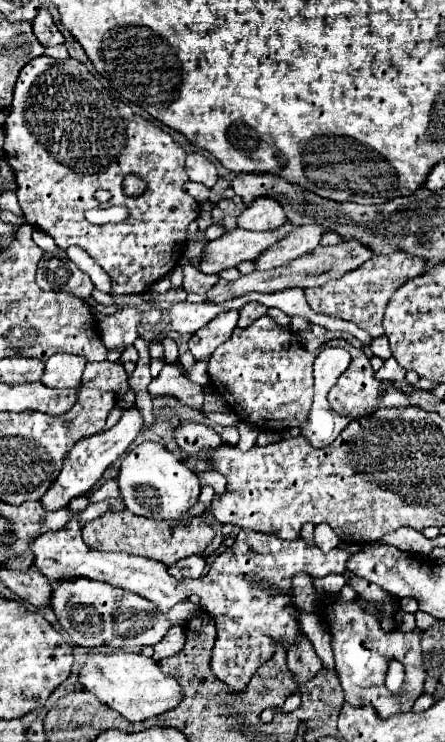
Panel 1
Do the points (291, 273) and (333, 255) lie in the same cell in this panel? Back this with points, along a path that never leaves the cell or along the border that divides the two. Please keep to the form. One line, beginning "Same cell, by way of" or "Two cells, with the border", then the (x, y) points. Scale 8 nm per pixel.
Same cell, by way of (311, 265)

